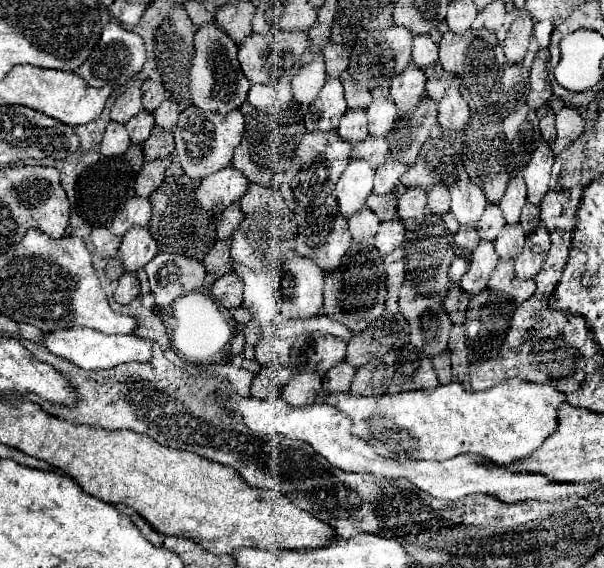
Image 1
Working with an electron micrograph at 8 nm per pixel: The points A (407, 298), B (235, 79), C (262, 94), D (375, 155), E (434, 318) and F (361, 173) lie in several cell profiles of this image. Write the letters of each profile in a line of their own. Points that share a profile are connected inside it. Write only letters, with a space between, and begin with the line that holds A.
A E
B
C
D
F

